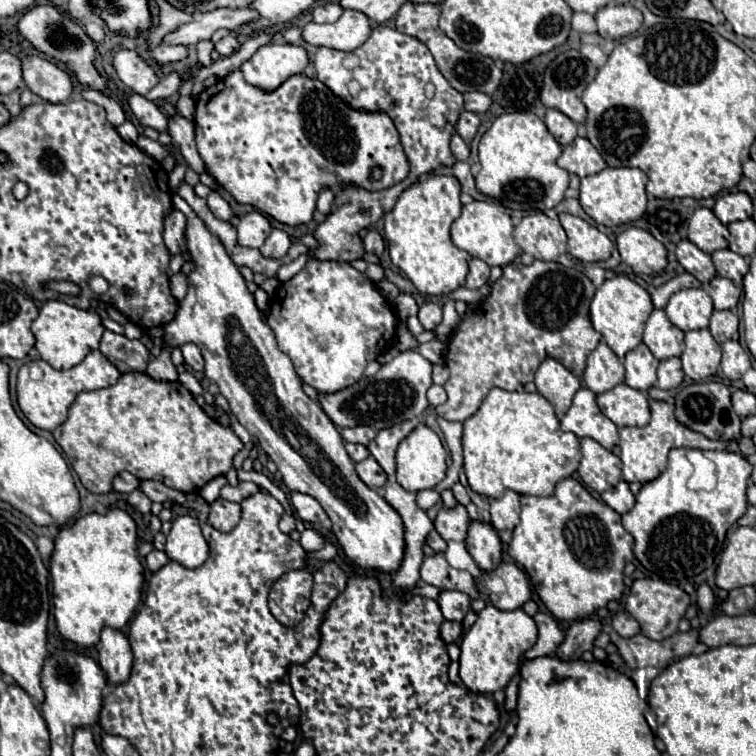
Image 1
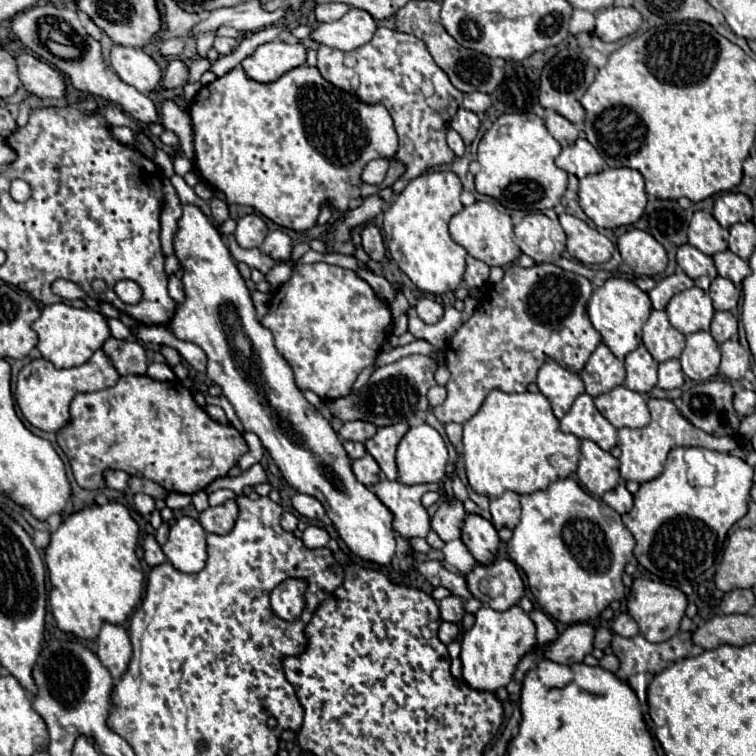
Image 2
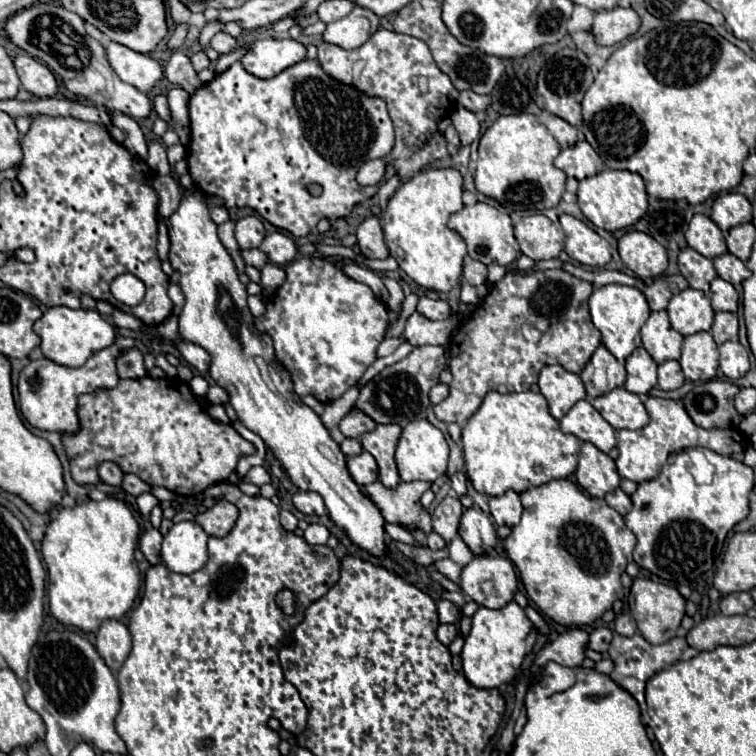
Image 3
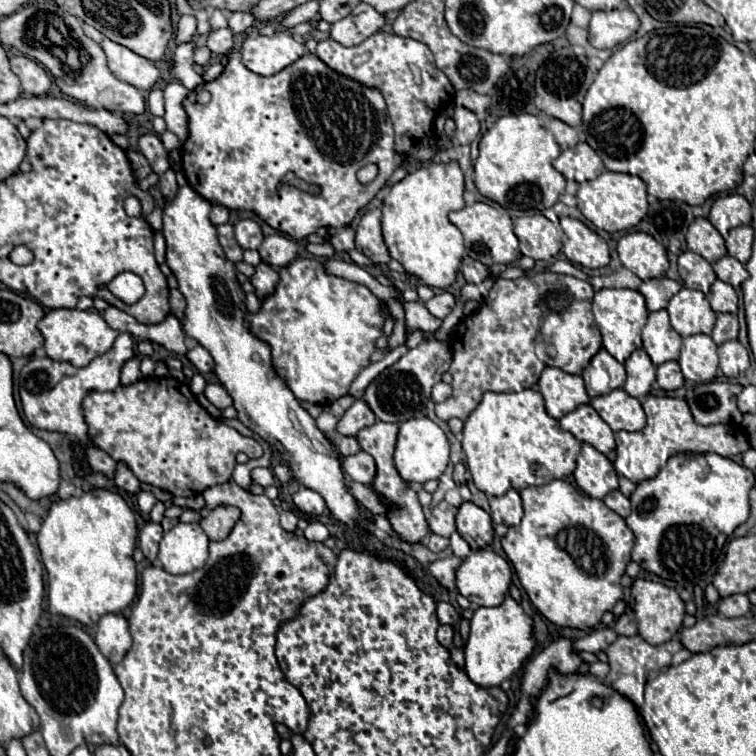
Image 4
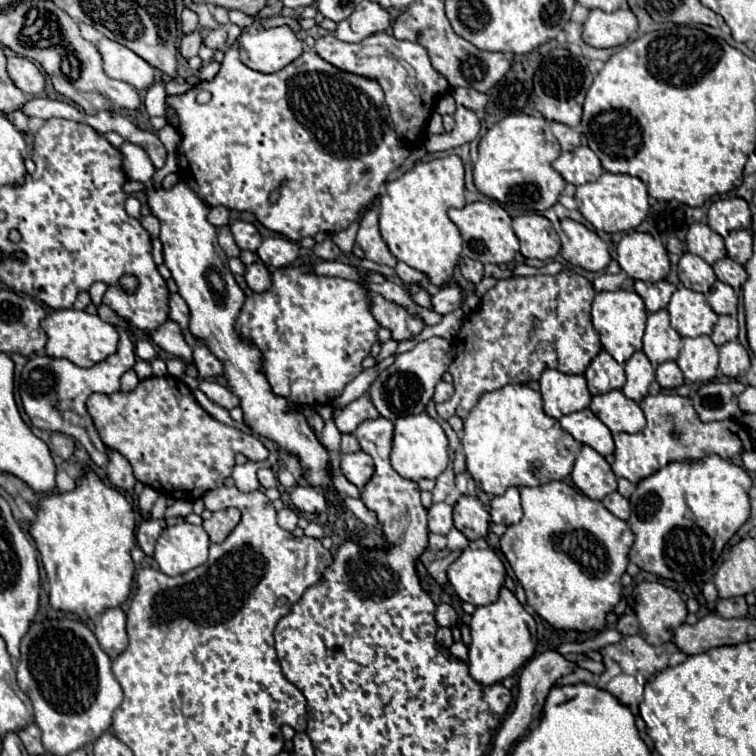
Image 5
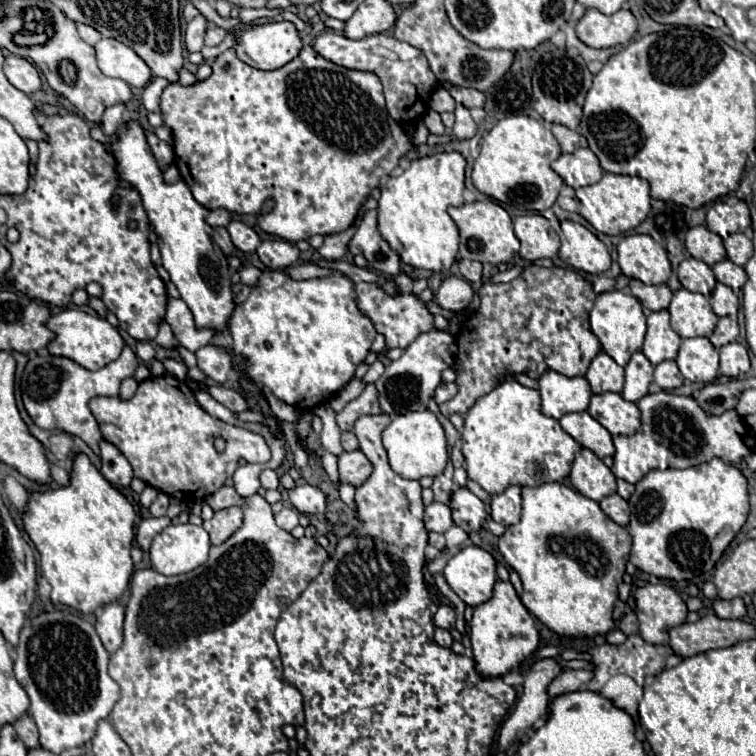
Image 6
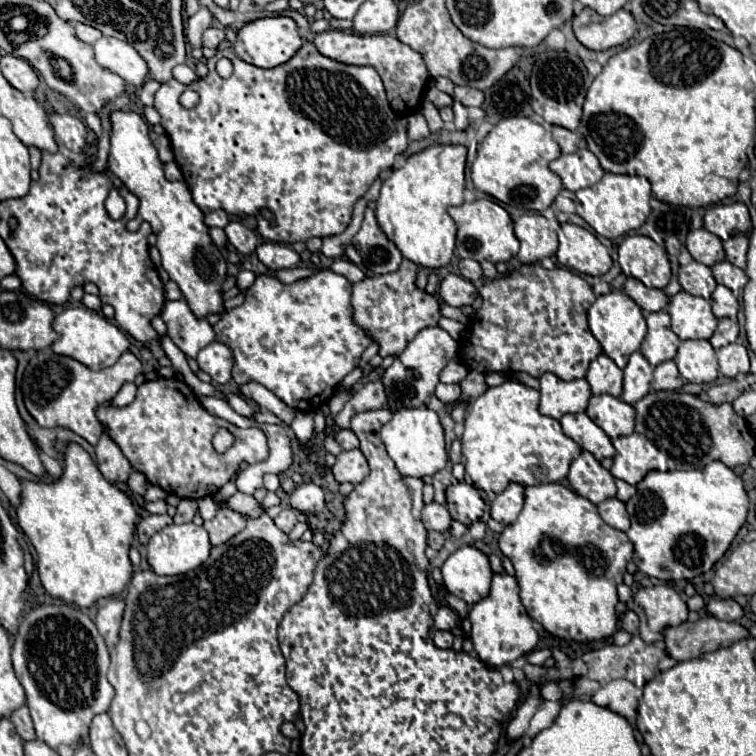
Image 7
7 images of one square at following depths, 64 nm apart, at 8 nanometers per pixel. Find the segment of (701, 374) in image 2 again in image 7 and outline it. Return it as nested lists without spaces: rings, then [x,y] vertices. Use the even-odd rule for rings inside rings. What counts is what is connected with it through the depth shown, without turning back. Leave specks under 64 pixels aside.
[[[684,340],[674,358],[682,378],[694,384],[712,384],[718,376],[718,360],[708,340]]]

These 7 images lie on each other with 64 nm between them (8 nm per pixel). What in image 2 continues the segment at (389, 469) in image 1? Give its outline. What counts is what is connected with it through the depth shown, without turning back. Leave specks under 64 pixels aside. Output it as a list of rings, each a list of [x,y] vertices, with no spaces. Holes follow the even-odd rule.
[[[400,422],[400,424],[392,424],[386,428],[378,428],[376,436],[366,440],[366,450],[368,454],[374,456],[374,460],[378,462],[378,466],[382,468],[384,476],[388,480],[396,480],[396,462],[394,462],[394,454],[396,454],[396,446],[402,440],[402,436],[408,432],[408,424]]]

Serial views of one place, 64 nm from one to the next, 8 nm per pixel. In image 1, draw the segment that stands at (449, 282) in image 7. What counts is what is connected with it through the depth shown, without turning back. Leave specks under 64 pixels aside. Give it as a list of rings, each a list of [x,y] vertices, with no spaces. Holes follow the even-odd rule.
[[[426,302],[420,306],[418,320],[422,322],[424,330],[434,330],[442,322],[442,308],[434,302]]]

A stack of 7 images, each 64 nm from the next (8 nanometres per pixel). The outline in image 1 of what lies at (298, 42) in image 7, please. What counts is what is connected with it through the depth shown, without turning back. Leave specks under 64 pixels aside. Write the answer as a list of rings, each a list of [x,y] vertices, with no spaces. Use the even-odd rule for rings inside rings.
[[[266,44],[256,50],[256,54],[242,64],[242,74],[252,86],[274,92],[288,76],[302,74],[310,62],[306,48],[294,44]]]

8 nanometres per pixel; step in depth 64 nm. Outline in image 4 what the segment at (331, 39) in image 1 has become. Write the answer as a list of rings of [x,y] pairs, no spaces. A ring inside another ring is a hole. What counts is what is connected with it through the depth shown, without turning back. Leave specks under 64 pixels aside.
[[[360,2],[352,14],[338,20],[330,28],[330,38],[342,46],[356,46],[374,32],[382,30],[384,16],[372,6]]]

